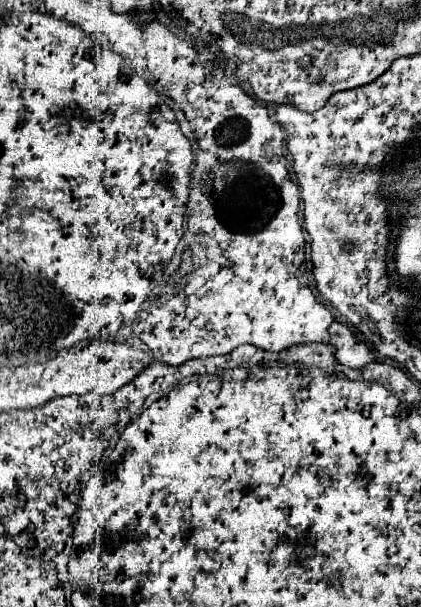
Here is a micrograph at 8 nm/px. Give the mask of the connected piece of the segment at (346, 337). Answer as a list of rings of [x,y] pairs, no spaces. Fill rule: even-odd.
[[[335,322],[329,330],[329,336],[331,336],[331,344],[337,348],[335,356],[339,358],[341,364],[361,370],[367,364],[375,362],[375,354],[361,332],[353,330],[353,334],[351,334],[349,326]]]

